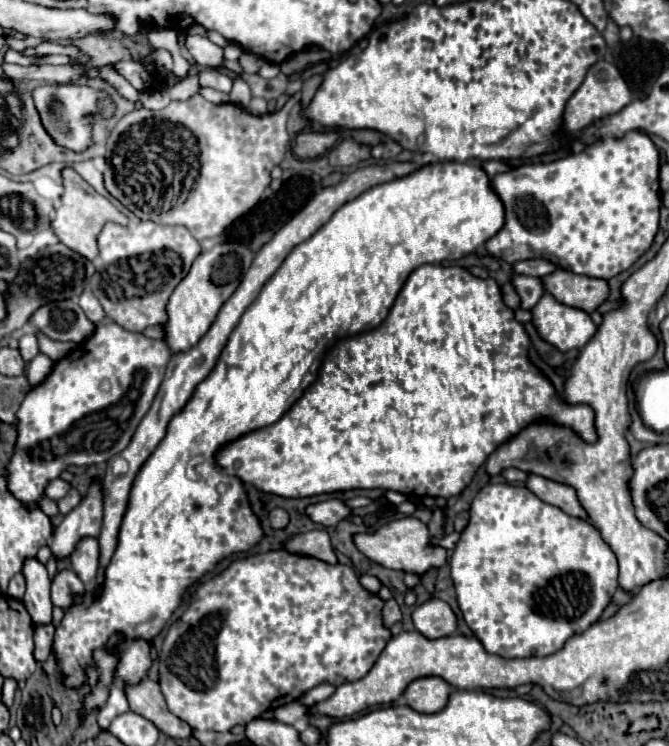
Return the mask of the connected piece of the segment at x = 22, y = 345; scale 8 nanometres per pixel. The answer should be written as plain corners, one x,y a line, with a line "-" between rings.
25,330
19,336
19,352
21,352
25,362
33,360
39,354
39,348
37,348
37,330

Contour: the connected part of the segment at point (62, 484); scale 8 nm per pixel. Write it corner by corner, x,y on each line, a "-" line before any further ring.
61,478
51,480
51,482
47,484
47,488
45,488
45,496
57,502
57,500
61,500
61,498
69,492
69,488
71,488
71,486
69,486
65,480
61,480

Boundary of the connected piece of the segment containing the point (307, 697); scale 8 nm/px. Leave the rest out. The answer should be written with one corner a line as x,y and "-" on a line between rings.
319,684
319,686
311,688
309,692
305,692
303,698
301,698
301,702
307,704
307,706
313,706
317,702
323,702
323,700
331,698
333,694
335,694
335,688
331,684

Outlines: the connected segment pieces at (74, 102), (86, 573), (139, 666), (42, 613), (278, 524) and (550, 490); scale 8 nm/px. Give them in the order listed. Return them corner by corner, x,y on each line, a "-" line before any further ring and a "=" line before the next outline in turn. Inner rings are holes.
41,86
33,92
33,100
41,114
45,130
51,134
51,138
57,144
67,146
77,152
85,150
91,144
91,122
97,116
97,100
99,98
105,100
105,110
101,114
111,116
113,104
109,102
109,98
103,92
97,92
89,86
=
83,538
71,552
71,566
77,576
87,584
95,580
99,570
99,542
97,538
=
133,640
123,648
123,654
119,656
113,682
121,686
135,686
143,678
147,678
149,668
151,668
149,644
145,640
=
27,558
23,562
21,574
27,582
27,592
23,598
23,604
27,612
31,614
35,624
47,624
51,622
51,600
49,600
49,574
45,564
41,564
37,558
=
275,508
275,510
271,510
271,514
269,514
269,522
271,522
271,528
275,528
275,530
285,528
287,522
289,522
289,514
287,514
283,508
=
529,474
527,488
535,496
539,496
543,502
561,508
569,516
575,516
575,518
581,518
581,520
589,520
587,512
583,512
583,506
579,504
579,498
575,496
575,490
567,488
567,484
555,484
555,480
547,480
543,476

